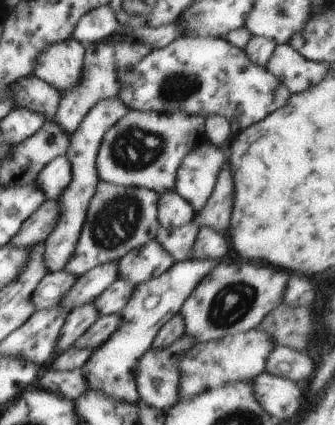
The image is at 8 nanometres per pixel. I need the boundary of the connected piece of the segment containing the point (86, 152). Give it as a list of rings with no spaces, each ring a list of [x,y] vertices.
[[[117,96],[113,98],[105,98],[100,100],[85,114],[79,128],[70,136],[66,149],[69,164],[71,164],[71,182],[61,192],[61,196],[57,198],[59,206],[61,206],[61,214],[55,222],[55,226],[51,234],[47,235],[45,242],[45,266],[49,272],[63,271],[65,264],[69,262],[77,242],[79,242],[79,234],[83,228],[86,219],[87,209],[91,198],[96,191],[96,186],[99,184],[98,170],[96,168],[96,156],[101,146],[102,138],[106,130],[113,126],[120,118],[127,114],[129,106],[125,106],[125,102],[121,102]]]

